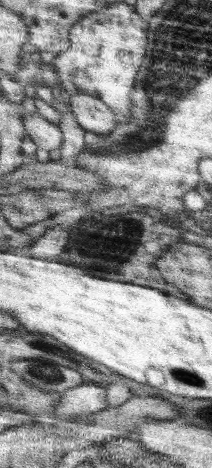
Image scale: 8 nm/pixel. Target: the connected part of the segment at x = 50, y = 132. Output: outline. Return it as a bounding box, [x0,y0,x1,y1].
[23,110,64,151]

